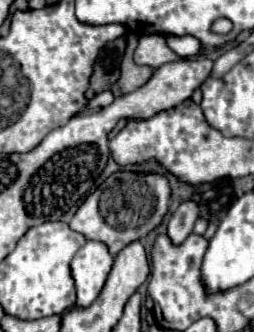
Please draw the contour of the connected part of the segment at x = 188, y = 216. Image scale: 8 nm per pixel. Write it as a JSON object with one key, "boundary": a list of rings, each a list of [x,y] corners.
{"boundary":[[[183,201],[177,207],[177,211],[171,215],[171,221],[169,221],[169,237],[175,245],[185,241],[185,237],[193,231],[197,217],[199,217],[199,209],[195,201]]]}

